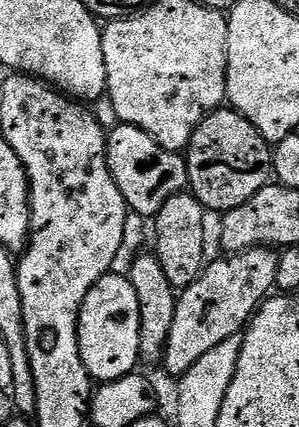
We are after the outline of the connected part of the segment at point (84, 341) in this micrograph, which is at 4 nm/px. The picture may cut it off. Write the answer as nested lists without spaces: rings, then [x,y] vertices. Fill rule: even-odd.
[[[113,272],[104,275],[98,283],[84,296],[84,304],[78,313],[78,347],[82,363],[95,383],[115,382],[124,376],[135,373],[139,365],[140,350],[140,305],[136,290],[125,274]]]

